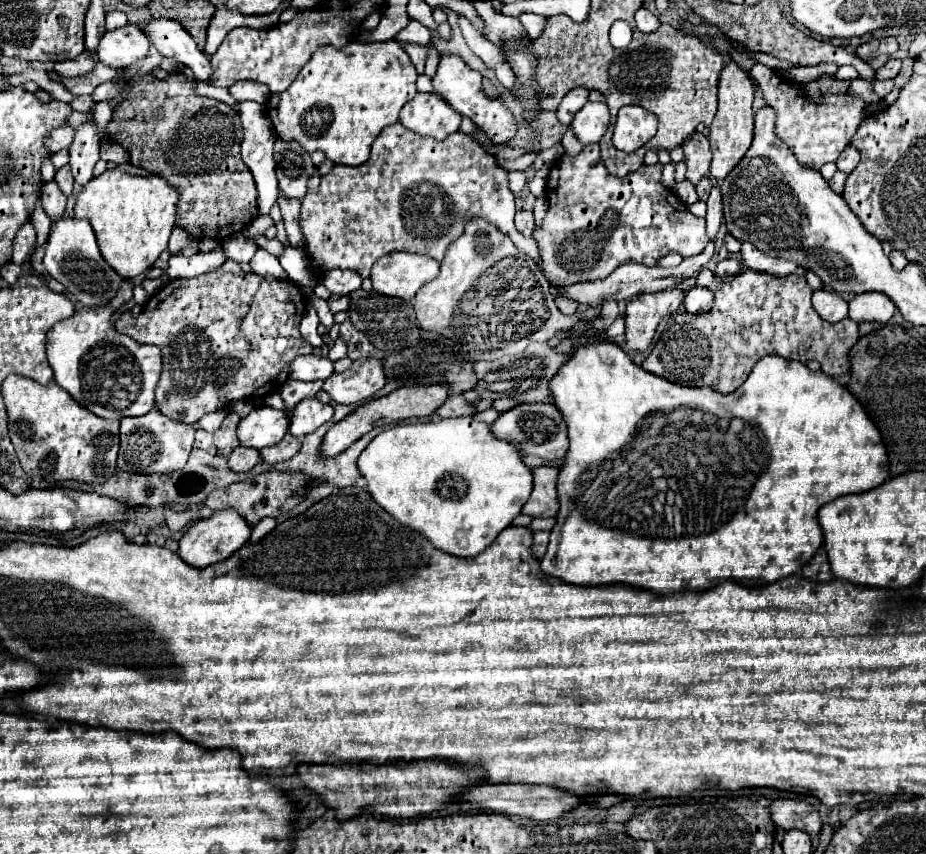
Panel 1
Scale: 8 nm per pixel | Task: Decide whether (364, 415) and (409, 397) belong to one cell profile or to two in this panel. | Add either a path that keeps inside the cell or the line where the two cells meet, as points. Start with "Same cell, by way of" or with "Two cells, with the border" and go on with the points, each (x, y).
Same cell, by way of (387, 408)

